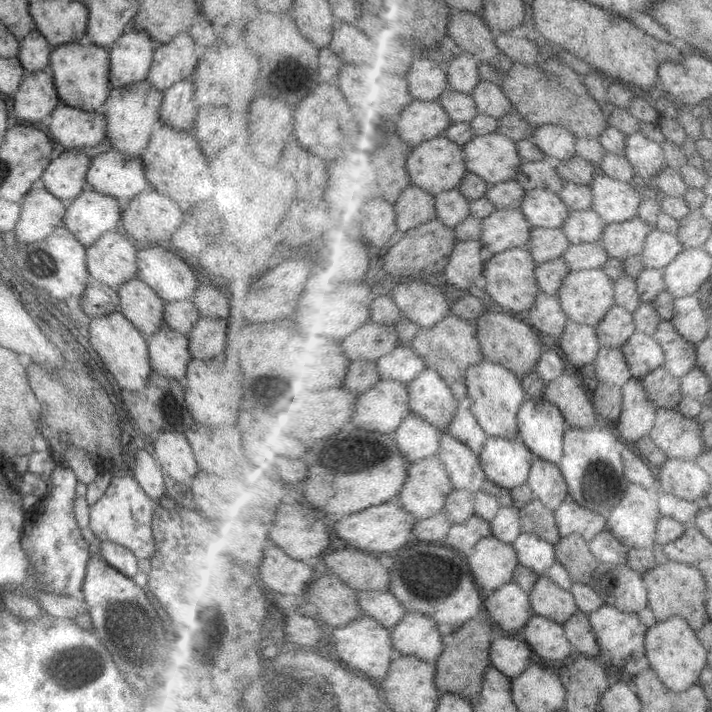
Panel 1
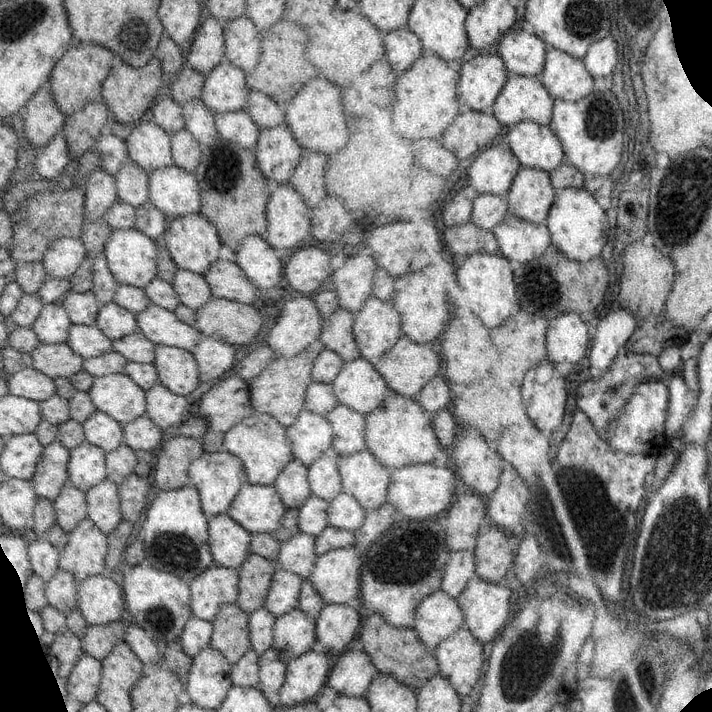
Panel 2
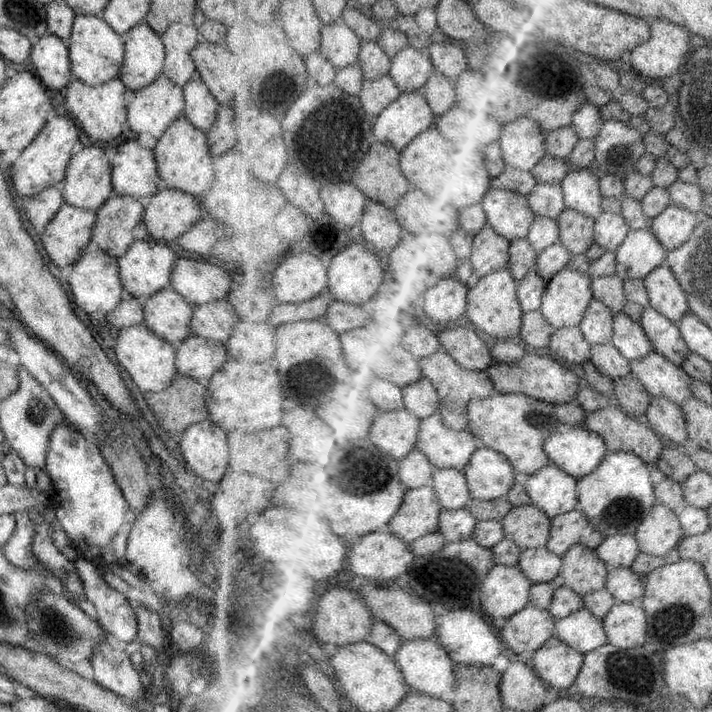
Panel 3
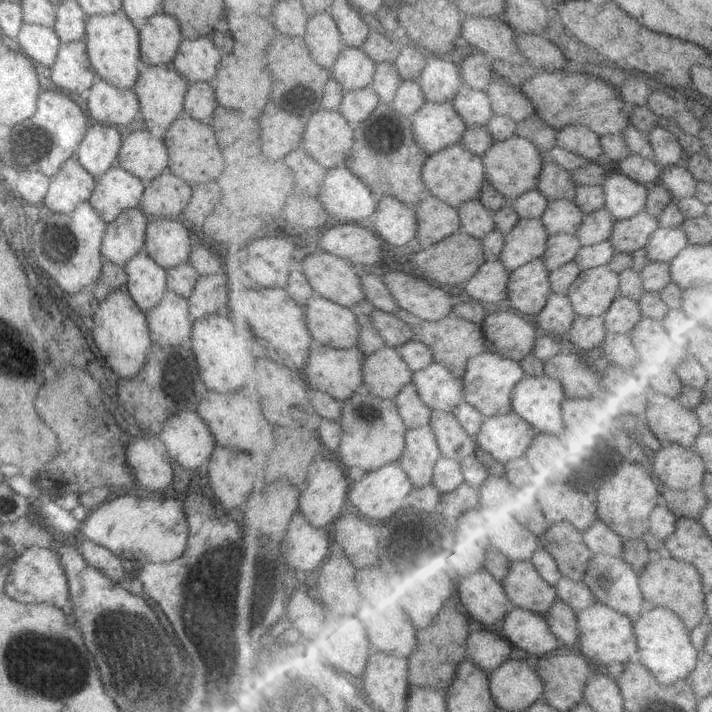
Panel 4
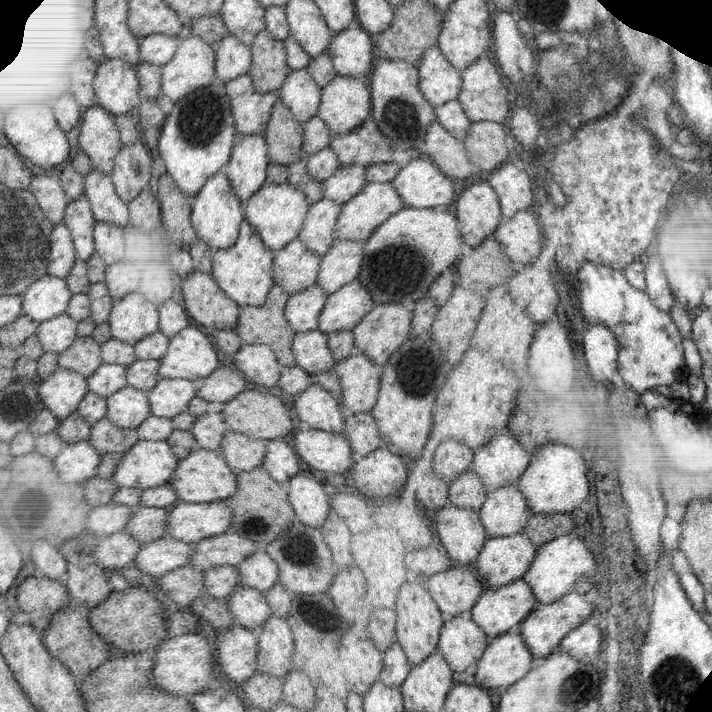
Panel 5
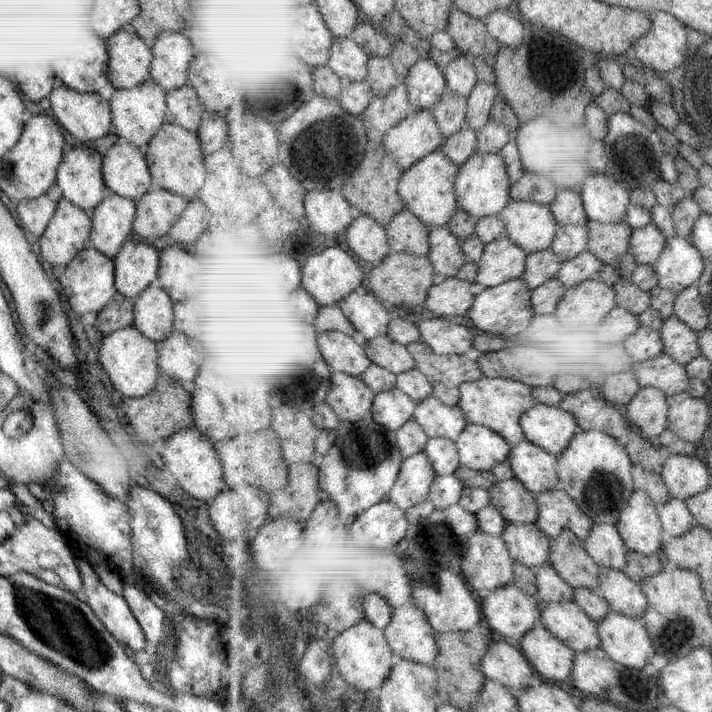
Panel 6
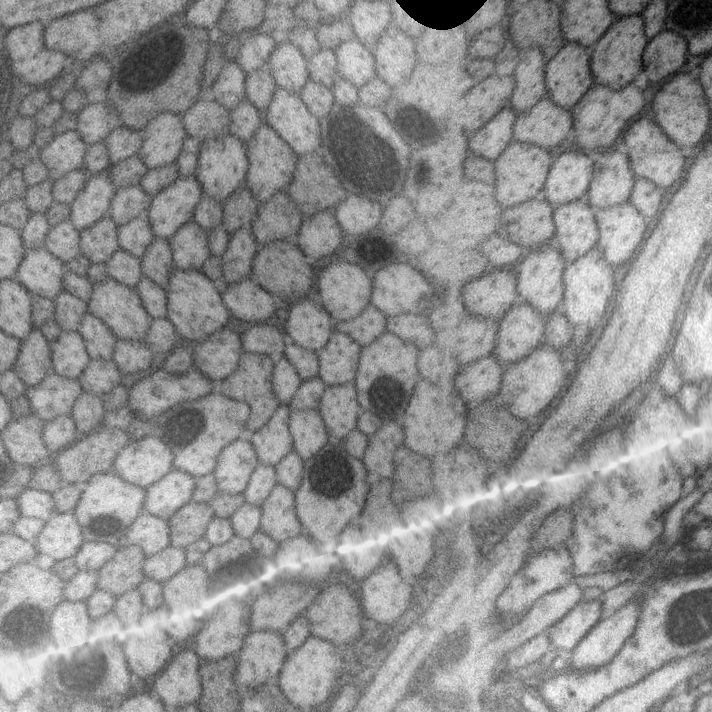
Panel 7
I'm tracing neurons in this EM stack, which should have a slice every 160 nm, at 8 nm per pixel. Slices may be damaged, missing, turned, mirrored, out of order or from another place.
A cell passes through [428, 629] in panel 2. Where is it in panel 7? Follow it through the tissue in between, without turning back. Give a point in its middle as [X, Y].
[262, 654]

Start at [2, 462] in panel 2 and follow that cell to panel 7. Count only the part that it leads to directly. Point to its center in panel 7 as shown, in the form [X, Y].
[13, 313]

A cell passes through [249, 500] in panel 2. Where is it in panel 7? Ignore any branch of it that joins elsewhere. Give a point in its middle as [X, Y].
[235, 464]

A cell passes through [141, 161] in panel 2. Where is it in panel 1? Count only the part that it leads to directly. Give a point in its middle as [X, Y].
[427, 82]

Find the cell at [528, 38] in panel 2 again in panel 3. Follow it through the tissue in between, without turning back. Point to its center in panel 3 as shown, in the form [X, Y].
[86, 182]

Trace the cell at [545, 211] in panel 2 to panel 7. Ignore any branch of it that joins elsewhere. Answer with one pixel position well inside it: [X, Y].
[522, 330]

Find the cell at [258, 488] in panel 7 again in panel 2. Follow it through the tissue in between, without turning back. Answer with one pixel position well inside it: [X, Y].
[324, 482]

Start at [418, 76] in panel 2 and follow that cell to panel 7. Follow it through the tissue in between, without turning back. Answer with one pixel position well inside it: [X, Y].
[524, 170]

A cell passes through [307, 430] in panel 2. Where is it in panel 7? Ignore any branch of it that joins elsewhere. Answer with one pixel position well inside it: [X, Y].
[285, 381]

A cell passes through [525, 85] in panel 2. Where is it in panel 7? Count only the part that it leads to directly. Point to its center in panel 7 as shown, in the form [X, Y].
[577, 223]

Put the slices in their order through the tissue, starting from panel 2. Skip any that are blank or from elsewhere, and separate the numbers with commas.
2, 4, 1, 5, 6, 3, 7

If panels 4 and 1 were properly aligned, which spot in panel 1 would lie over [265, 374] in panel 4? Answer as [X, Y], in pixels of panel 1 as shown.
[242, 407]

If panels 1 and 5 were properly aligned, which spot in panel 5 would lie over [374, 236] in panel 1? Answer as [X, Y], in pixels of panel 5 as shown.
[283, 451]

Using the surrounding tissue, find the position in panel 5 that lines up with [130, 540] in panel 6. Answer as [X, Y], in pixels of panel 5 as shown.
[634, 324]

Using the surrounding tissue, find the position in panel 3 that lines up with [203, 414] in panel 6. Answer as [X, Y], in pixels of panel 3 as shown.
[209, 403]

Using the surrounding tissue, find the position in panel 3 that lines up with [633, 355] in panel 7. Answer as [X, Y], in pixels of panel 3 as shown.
[62, 341]

